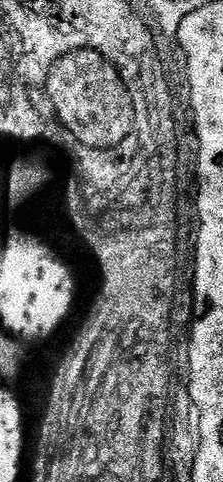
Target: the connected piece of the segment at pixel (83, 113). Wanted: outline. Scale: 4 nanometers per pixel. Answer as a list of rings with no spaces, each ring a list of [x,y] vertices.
[[[91,49],[66,50],[64,56],[54,62],[45,86],[60,126],[65,126],[70,131],[68,134],[80,145],[91,145],[91,149],[119,149],[129,133],[129,99],[133,99],[121,67],[109,55]]]

